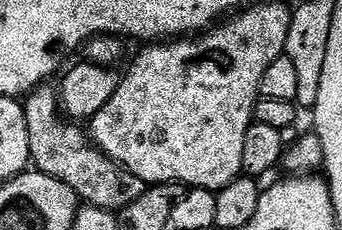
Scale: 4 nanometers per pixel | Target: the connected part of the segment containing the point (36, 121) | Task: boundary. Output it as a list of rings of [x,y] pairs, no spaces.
[[[40,86],[28,92],[22,101],[25,110],[25,126],[29,130],[29,150],[34,171],[43,172],[57,182],[65,182],[69,190],[79,197],[86,207],[100,208],[105,212],[119,213],[129,202],[137,202],[149,187],[132,172],[126,172],[117,162],[113,162],[104,152],[100,152],[83,132],[78,123],[61,115],[59,97],[51,86]]]

